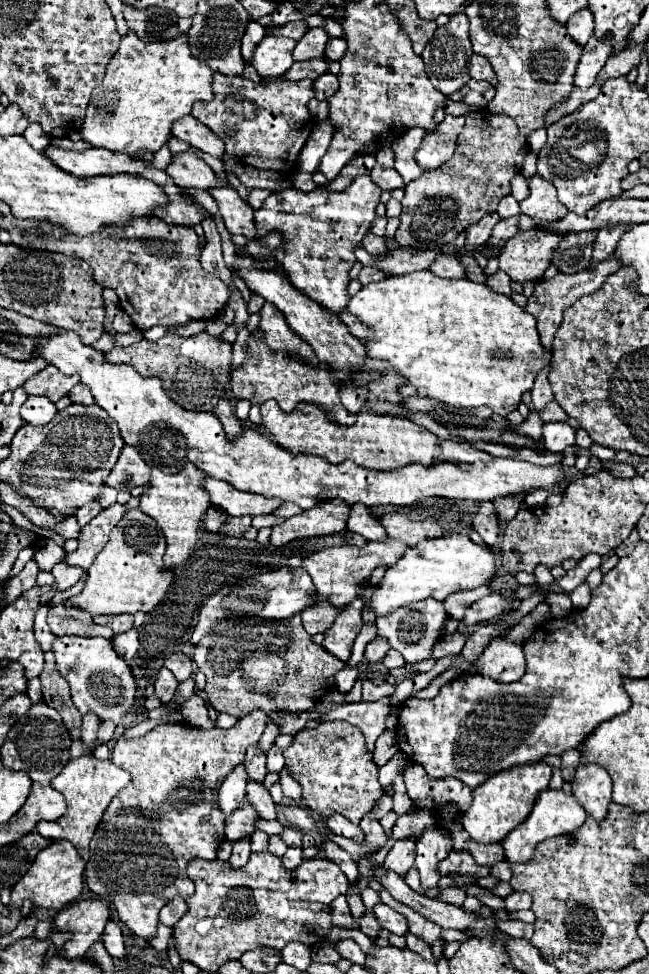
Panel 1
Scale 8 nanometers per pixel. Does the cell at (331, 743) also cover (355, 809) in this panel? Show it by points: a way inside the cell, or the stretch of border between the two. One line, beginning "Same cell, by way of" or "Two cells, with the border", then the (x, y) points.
Same cell, by way of (347, 757), (362, 774), (361, 796)

